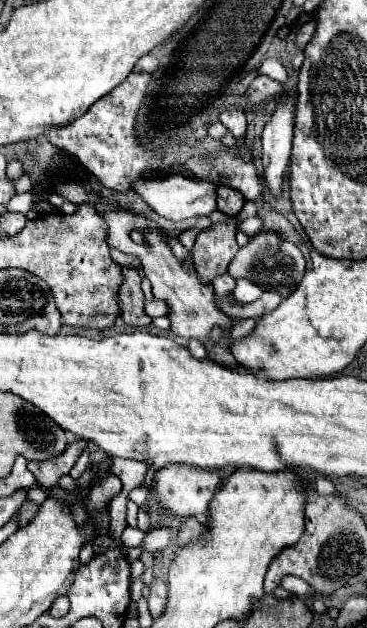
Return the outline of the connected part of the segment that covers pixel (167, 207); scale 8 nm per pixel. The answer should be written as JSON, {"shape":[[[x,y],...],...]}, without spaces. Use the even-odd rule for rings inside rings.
{"shape":[[[172,174],[160,180],[136,180],[132,182],[132,190],[144,198],[144,202],[162,218],[180,222],[186,218],[210,216],[216,210],[216,184],[208,180],[192,180],[182,174]]]}

